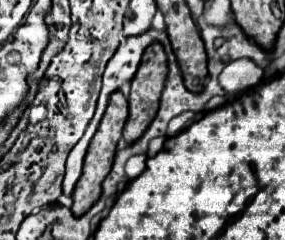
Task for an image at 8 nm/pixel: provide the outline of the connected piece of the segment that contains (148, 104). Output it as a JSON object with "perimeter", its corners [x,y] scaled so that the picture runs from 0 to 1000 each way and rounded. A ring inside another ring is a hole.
{"perimeter":[[[530,183],[502,250],[488,267],[488,292],[460,342],[460,392],[453,392],[453,492],[432,542],[432,583],[446,600],[481,592],[509,533],[537,508],[537,483],[558,458],[558,408],[579,367],[586,325],[586,242],[565,200],[565,183]]]}

